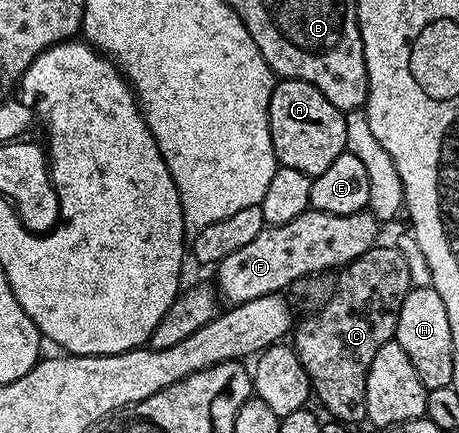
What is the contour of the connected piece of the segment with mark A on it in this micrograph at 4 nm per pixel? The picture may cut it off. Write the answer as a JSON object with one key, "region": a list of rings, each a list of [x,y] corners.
{"region":[[[281,78],[270,97],[268,128],[279,166],[316,176],[346,150],[345,112],[339,111],[317,87],[301,79]]]}

